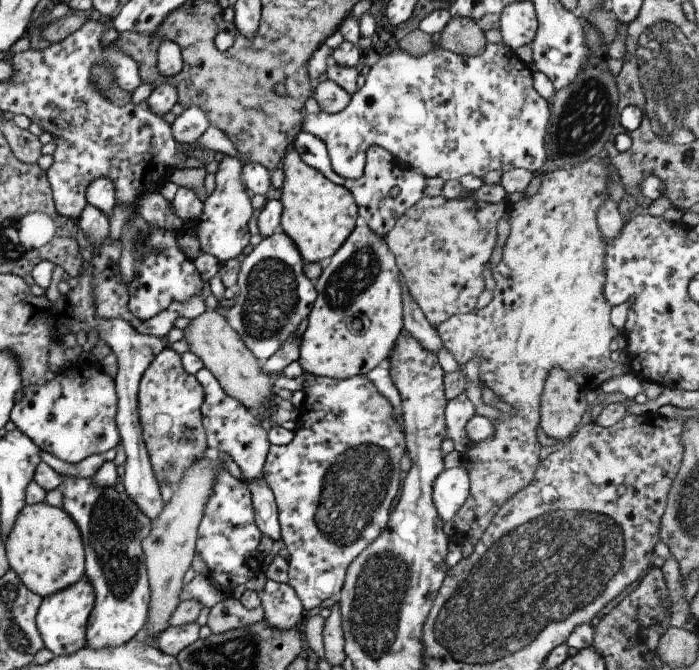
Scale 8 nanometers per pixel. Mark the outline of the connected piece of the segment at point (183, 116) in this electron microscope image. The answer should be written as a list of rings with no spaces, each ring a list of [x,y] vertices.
[[[195,106],[184,109],[170,125],[172,136],[177,144],[189,145],[197,141],[209,126],[203,111]]]

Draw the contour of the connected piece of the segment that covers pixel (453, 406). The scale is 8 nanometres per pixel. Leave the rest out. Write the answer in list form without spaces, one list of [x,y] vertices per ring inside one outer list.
[[[460,393],[446,402],[444,407],[444,424],[446,437],[453,441],[455,451],[463,452],[469,444],[465,434],[466,423],[474,416],[474,408],[465,394]]]

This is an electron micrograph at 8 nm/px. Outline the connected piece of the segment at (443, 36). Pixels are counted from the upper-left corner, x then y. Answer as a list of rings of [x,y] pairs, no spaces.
[[[451,17],[440,33],[440,47],[461,56],[481,53],[487,43],[484,32],[469,18]]]

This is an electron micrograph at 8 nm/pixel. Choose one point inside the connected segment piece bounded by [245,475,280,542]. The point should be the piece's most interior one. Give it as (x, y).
(265, 516)

